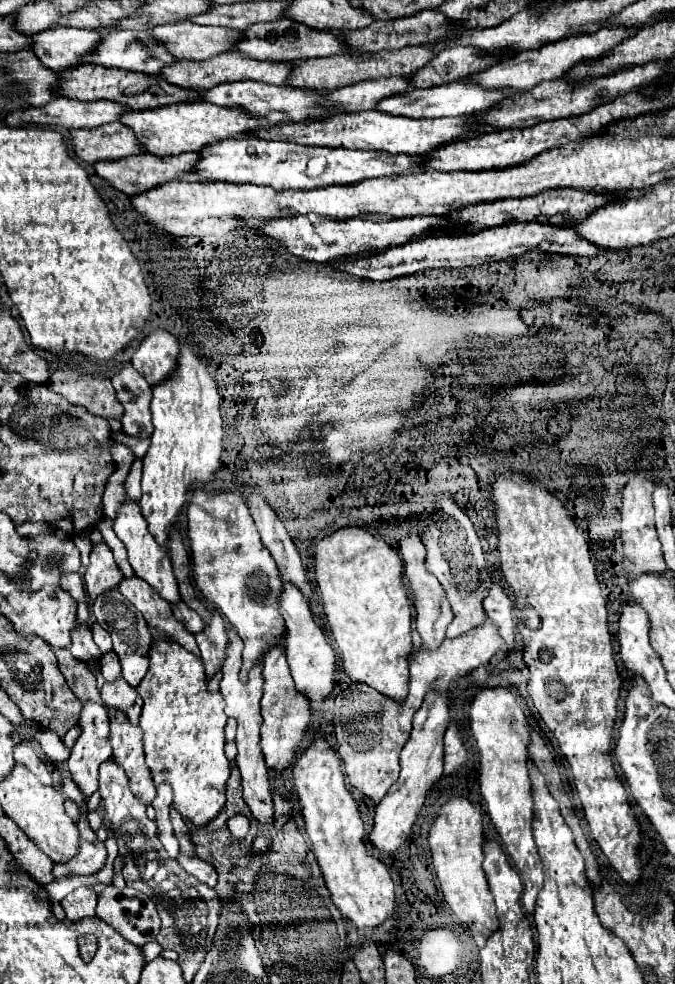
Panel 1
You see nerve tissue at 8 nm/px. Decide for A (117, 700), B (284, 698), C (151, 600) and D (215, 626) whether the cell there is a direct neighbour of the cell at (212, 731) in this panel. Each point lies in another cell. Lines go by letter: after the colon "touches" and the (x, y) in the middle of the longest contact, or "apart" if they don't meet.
A: touches (142, 704)
B: apart
C: touches (181, 645)
D: touches (204, 668)

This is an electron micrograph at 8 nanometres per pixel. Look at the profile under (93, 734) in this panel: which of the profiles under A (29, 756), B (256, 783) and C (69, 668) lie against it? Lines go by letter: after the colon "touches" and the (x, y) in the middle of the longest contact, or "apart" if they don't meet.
A: apart
B: apart
C: touches (93, 700)

